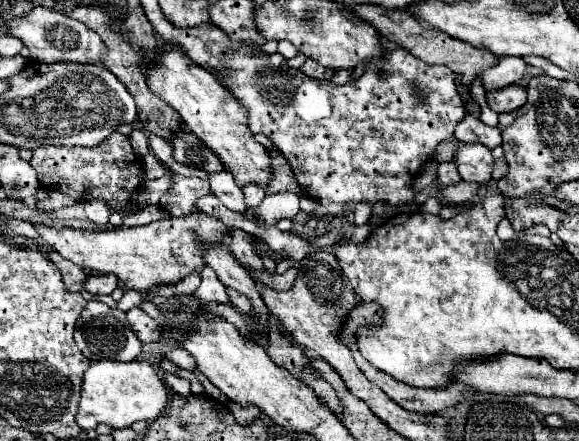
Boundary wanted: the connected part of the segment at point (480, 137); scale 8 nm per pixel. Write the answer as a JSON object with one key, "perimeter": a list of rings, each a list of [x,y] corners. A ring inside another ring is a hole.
{"perimeter":[[[466,113],[466,117],[456,125],[456,131],[454,131],[456,139],[460,143],[484,143],[486,147],[494,149],[496,145],[502,143],[502,137],[500,137],[500,129],[498,127],[490,127],[490,125],[484,125],[478,117],[474,117],[472,113]]]}

